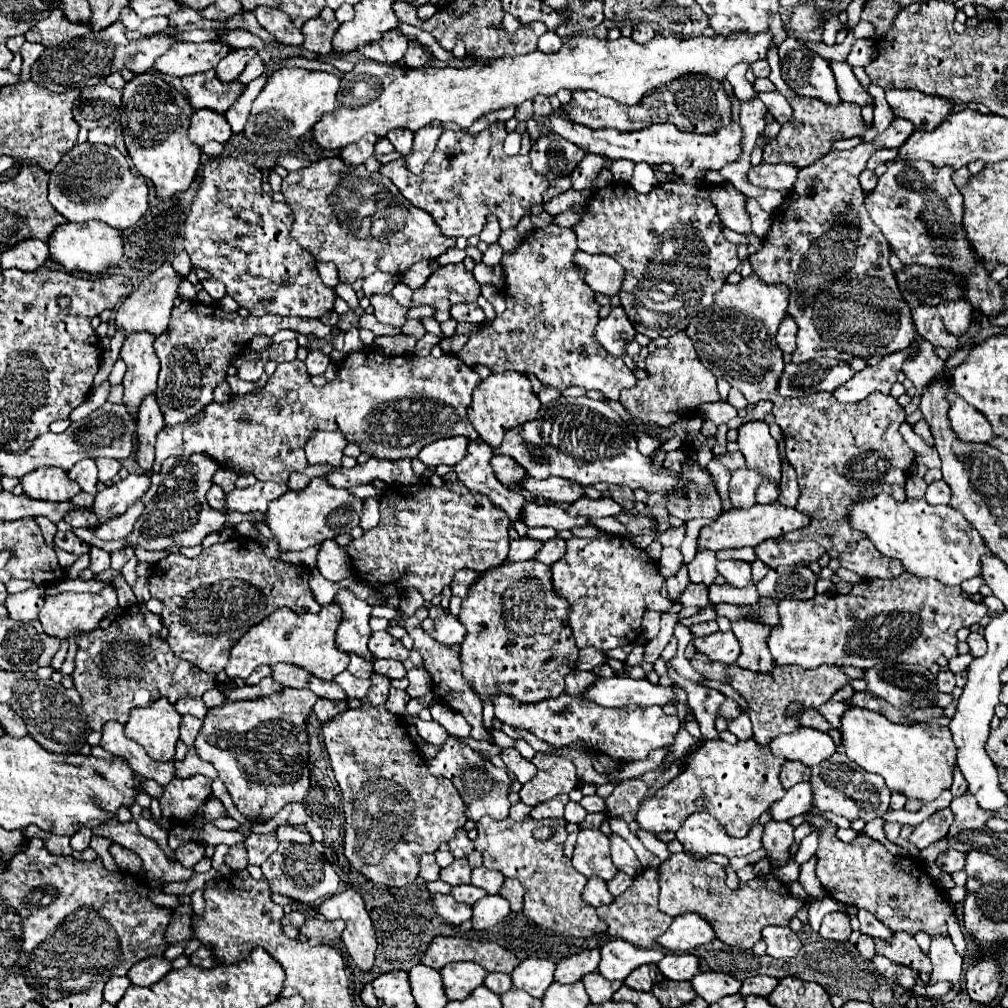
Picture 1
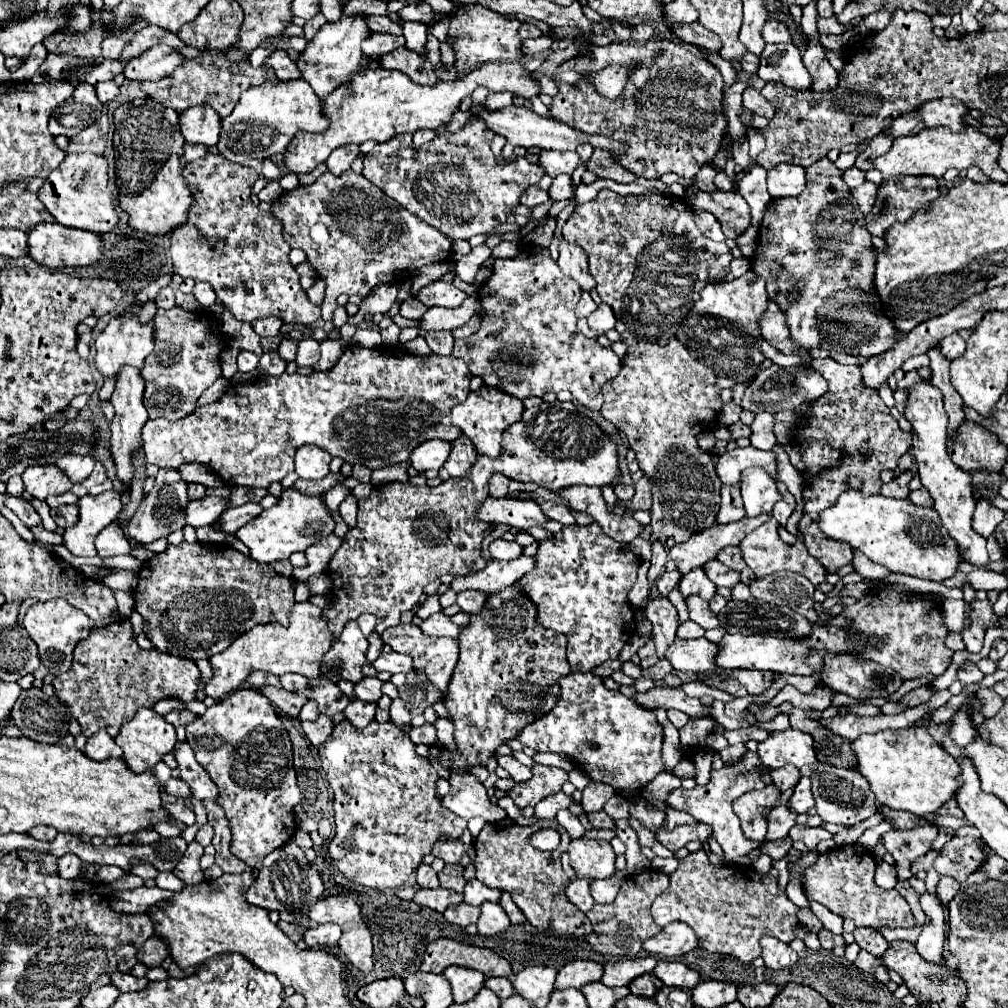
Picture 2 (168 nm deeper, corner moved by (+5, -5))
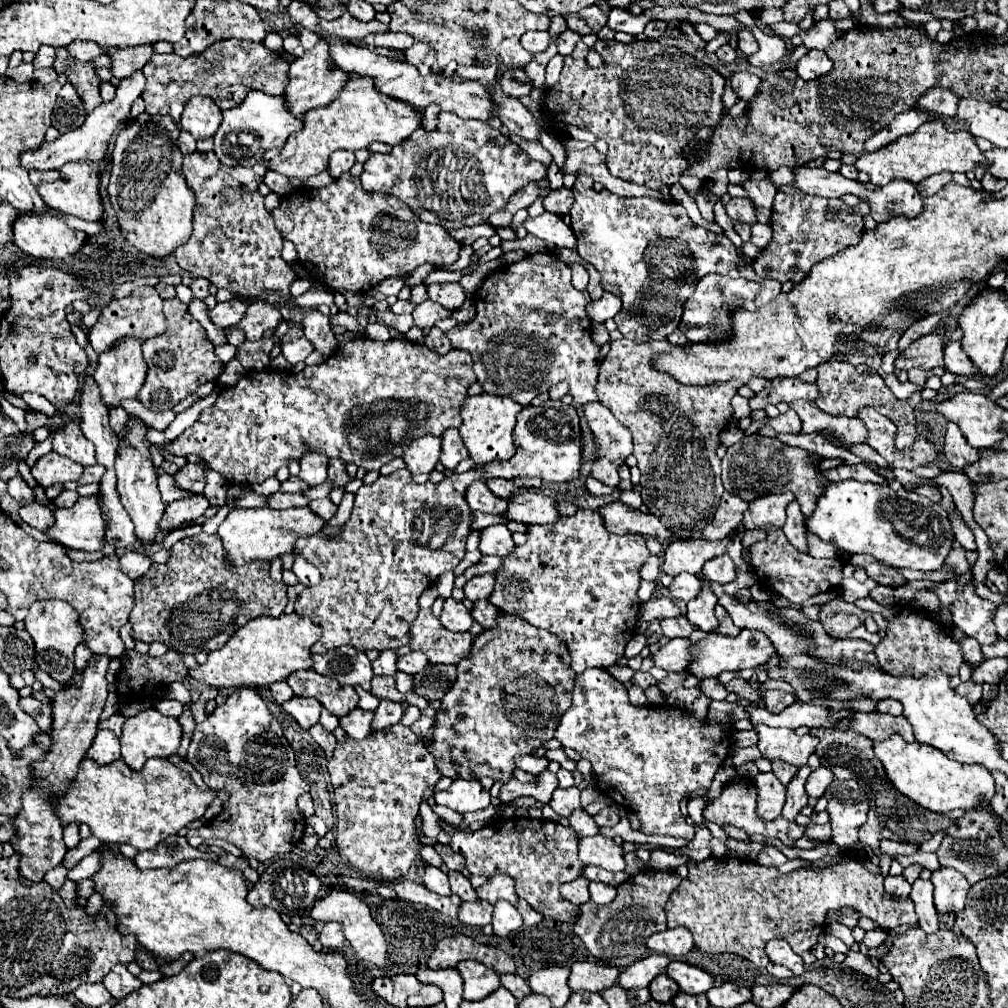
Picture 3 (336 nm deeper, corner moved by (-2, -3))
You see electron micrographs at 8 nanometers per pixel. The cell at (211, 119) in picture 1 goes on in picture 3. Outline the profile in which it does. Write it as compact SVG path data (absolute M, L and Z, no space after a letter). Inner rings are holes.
M191 97L185 105L179 125L195 139L213 137L221 125L221 109L209 97Z

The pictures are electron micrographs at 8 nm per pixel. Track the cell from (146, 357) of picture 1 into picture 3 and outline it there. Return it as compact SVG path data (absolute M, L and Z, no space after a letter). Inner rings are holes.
M139 419L129 421L129 433L123 441L119 441L119 455L115 461L115 469L117 469L117 479L119 479L119 485L117 485L119 497L121 497L123 507L129 513L131 521L135 523L137 541L141 541L145 549L149 549L157 535L157 527L163 517L165 503L161 501L161 495L157 489L157 473L155 473L155 467L151 461L149 441L145 439L145 433L147 433L147 425L143 421L139 421Z

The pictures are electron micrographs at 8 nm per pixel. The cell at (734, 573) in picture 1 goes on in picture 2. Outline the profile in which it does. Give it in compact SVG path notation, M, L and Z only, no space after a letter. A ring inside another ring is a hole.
M718 559L708 561L704 565L704 571L706 571L706 575L710 577L710 581L716 587L728 587L728 589L732 589L736 583L740 583L740 573L734 571L734 569L730 569L730 567L726 567Z

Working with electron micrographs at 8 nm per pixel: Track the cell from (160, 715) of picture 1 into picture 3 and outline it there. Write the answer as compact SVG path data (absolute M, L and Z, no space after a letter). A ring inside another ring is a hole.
M145 709L137 713L135 717L129 717L123 723L121 733L121 757L131 769L141 769L147 759L151 757L169 757L177 753L177 747L181 743L181 725L175 717L165 717L155 709Z

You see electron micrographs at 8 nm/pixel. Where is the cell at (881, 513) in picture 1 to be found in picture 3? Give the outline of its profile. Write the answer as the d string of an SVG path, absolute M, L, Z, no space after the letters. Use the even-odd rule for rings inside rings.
M855 479L839 481L839 483L829 483L825 487L825 493L817 499L817 505L813 513L807 517L805 527L809 533L817 535L825 543L833 543L841 551L847 553L865 553L875 557L877 561L897 567L897 569L919 569L919 571L933 571L941 569L947 553L951 551L953 545L953 531L951 523L947 519L945 509L941 505L929 501L927 497L921 497L913 491L893 491L883 485L875 483L859 483Z

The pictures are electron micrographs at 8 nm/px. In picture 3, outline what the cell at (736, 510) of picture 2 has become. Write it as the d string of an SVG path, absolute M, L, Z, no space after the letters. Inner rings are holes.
M725 491L721 497L721 505L713 517L713 523L705 525L705 529L701 531L701 539L723 541L733 529L737 529L741 525L745 509L747 509L745 501L741 501L737 495Z

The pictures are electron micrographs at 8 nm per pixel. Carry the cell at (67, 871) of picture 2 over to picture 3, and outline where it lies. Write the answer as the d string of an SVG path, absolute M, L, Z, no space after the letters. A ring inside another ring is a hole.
M57 865L55 869L51 869L51 871L45 873L43 881L47 881L53 889L59 889L65 883L65 877L67 877L67 869L63 865Z

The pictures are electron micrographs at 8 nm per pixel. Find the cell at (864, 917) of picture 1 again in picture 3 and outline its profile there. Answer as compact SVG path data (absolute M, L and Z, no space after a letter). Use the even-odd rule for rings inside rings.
M875 927L875 929L871 929L871 931L867 931L867 933L865 933L863 947L865 947L865 949L879 947L885 939L887 939L887 931L885 931L885 929L881 929L881 927Z

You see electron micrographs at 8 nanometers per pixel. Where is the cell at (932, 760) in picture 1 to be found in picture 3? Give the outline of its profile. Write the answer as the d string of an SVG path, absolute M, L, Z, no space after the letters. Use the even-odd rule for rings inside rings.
M893 735L887 741L875 743L875 755L881 759L891 783L917 805L935 811L949 813L953 809L975 809L981 801L991 801L995 795L995 783L991 773L983 765L965 765L951 761L939 749L921 745L917 741L907 743L903 737Z

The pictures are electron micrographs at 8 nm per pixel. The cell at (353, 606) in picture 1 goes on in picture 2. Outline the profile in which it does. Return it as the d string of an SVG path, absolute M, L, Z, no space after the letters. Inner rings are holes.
M356 621L346 623L340 639L322 659L324 677L330 679L332 683L338 683L340 679L358 683L364 677L362 667L366 665L366 651L368 639L362 635L358 623Z

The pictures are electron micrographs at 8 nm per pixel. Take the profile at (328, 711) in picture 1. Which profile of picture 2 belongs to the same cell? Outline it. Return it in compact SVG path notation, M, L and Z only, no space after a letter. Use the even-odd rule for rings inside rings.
M320 715L316 721L302 721L302 729L314 747L318 747L322 741L328 739L328 735L332 733L332 727L334 723L328 715Z

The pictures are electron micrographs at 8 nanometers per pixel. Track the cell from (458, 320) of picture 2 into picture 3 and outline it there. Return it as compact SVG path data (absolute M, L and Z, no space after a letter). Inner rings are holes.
M427 299L427 301L423 301L421 305L417 305L411 315L413 315L413 323L415 323L417 327L429 329L429 327L433 327L435 321L445 319L445 317L451 317L451 311L445 309L443 305L437 305L435 301Z

